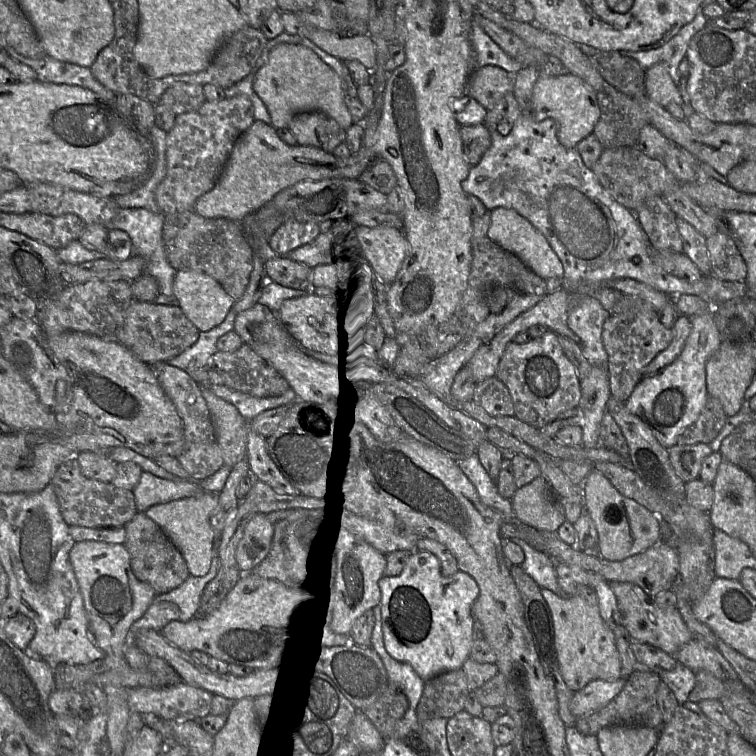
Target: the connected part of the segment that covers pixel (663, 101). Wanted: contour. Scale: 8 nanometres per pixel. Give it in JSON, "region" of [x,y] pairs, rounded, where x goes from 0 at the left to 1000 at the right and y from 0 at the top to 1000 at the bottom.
{"region":[[[870,82],[854,93],[854,127],[876,142],[893,136],[902,142],[903,131],[888,104],[881,82]]]}

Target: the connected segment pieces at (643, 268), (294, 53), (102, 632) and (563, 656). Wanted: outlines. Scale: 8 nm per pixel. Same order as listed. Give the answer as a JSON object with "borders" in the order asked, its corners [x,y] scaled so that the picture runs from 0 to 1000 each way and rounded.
{"borders":[[[[689,151],[677,165],[675,175],[669,179],[664,179],[659,173],[659,169],[655,173],[648,171],[646,172],[649,179],[649,192],[639,204],[634,216],[622,221],[618,235],[611,241],[611,247],[618,257],[627,258],[634,262],[647,279],[660,274],[672,275],[681,278],[689,286],[696,288],[722,315],[726,324],[742,345],[746,356],[745,378],[749,382],[762,382],[762,380],[769,377],[769,373],[799,373],[817,368],[833,368],[853,374],[869,385],[885,392],[897,392],[902,389],[922,390],[939,399],[947,401],[956,401],[962,397],[972,394],[971,384],[960,381],[956,377],[955,369],[951,369],[947,365],[938,364],[929,366],[923,372],[910,373],[882,361],[872,351],[869,351],[861,341],[860,320],[853,306],[845,295],[843,284],[837,279],[831,278],[825,272],[820,271],[799,251],[783,225],[778,224],[772,218],[766,202],[761,196],[749,196],[739,188],[737,181],[738,167],[734,159],[722,156],[716,160],[708,160],[701,155],[701,152]]],[[[398,58],[364,61],[352,85],[335,106],[335,119],[349,136],[362,171],[381,169],[389,153],[403,148],[426,148],[455,172],[468,163],[458,138],[450,101],[415,67]]],[[[102,717],[91,737],[108,786],[122,845],[136,860],[144,888],[168,884],[164,857],[173,848],[173,829],[193,810],[208,783],[176,759],[173,737],[164,720]]],[[[716,778],[717,790],[728,806],[733,847],[741,877],[741,886],[749,906],[762,915],[786,899],[815,899],[821,894],[821,873],[815,854],[812,836],[796,819],[786,779],[769,779],[758,787],[742,788],[722,778]]]]}

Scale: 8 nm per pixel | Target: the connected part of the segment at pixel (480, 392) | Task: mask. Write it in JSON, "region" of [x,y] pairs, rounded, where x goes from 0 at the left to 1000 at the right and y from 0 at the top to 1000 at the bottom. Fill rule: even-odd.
{"region":[[[657,497],[631,508],[626,529],[651,550],[681,550],[676,520]]]}

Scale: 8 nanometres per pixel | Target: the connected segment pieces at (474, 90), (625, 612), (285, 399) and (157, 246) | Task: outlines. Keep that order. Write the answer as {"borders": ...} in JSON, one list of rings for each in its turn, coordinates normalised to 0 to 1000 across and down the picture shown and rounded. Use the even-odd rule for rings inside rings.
{"borders":[[[[643,86],[628,93],[622,102],[618,126],[647,146],[667,126],[679,122],[679,115],[677,99],[661,89]]],[[[806,769],[806,772],[815,788],[824,825],[837,848],[864,853],[893,869],[901,854],[919,844],[894,803],[872,803],[865,791],[841,772],[813,769]]],[[[295,507],[290,509],[265,508],[265,511],[267,509],[275,509],[283,521],[308,534],[327,557],[332,557],[348,544],[384,536],[393,526],[390,519],[385,513],[370,524],[336,525],[308,516]]],[[[156,275],[152,287],[140,296],[142,303],[165,306],[175,319],[175,336],[192,344],[190,362],[202,365],[209,376],[212,388],[204,399],[235,405],[235,396],[229,389],[229,373],[234,357],[224,348],[214,315],[217,284],[204,282],[190,275]]]]}

